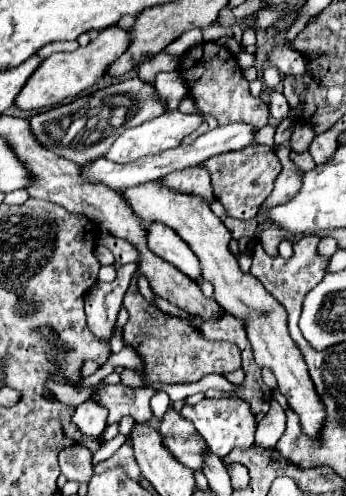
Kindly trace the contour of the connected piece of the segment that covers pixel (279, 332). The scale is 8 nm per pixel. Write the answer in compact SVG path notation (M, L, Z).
M159 180L139 184L135 188L123 188L121 196L127 200L131 210L145 222L161 222L169 228L173 228L195 252L195 256L201 262L203 278L213 284L215 288L215 300L217 304L239 316L247 324L247 334L253 346L255 362L261 368L271 368L277 376L279 390L287 398L289 408L299 416L299 424L303 428L303 434L311 440L319 440L323 424L325 424L325 408L323 400L319 400L315 392L315 384L307 372L307 364L303 360L303 354L299 352L299 346L291 340L289 328L287 328L287 312L285 308L263 288L263 284L251 276L243 274L239 270L237 258L229 250L231 232L225 228L225 224L209 210L205 200L199 200L199 196L191 196L185 192L175 192L161 184Z

